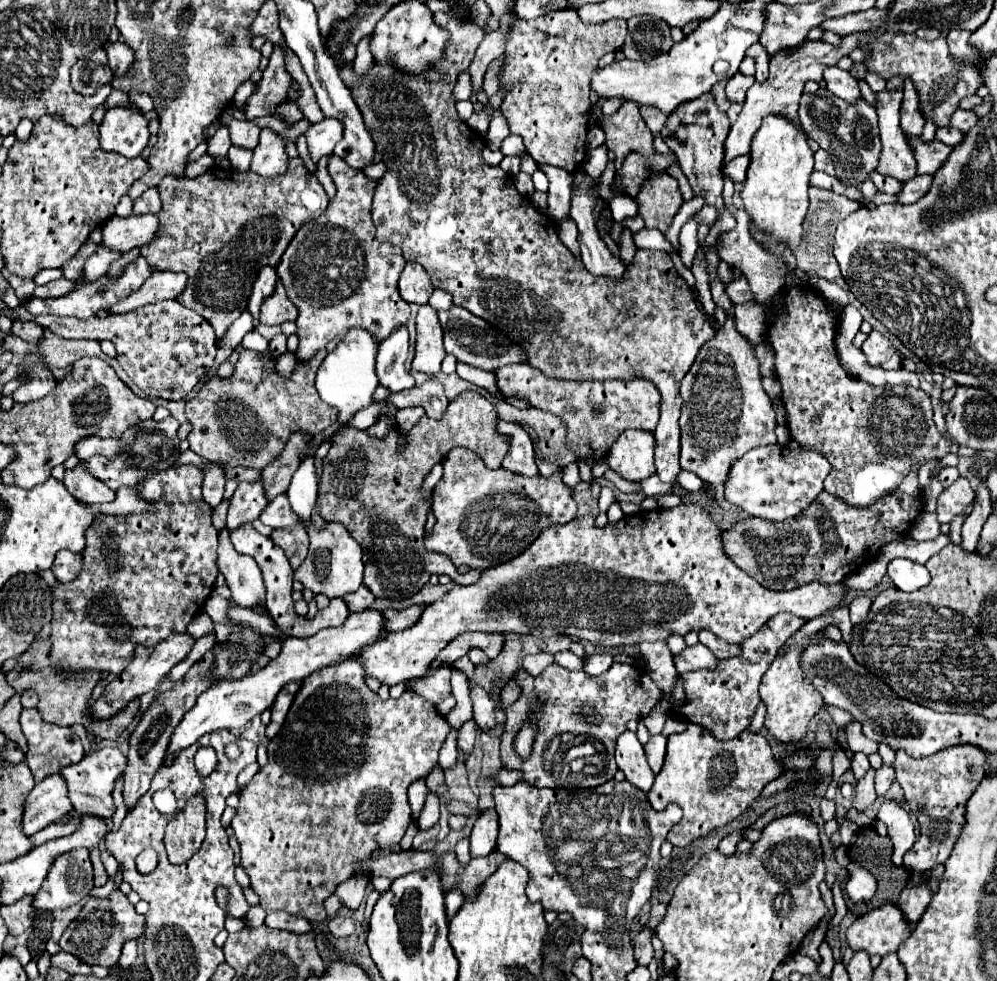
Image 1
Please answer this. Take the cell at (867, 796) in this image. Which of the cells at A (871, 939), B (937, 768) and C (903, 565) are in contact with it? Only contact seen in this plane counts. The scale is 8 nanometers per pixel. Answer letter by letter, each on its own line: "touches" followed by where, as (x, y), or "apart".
A: apart
B: apart
C: apart

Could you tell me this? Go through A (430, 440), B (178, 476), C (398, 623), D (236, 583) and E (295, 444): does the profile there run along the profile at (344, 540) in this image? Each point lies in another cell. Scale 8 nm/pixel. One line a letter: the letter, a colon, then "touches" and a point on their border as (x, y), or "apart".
A: touches (356, 541)
B: apart
C: apart
D: apart
E: apart

